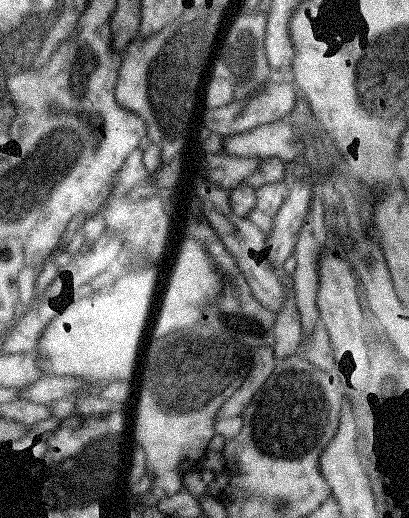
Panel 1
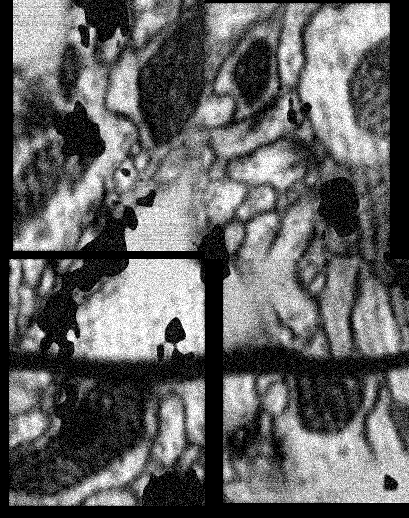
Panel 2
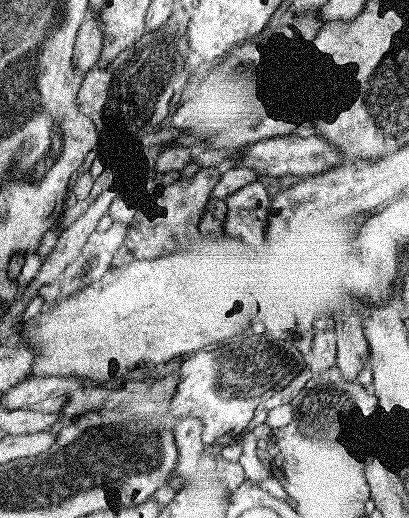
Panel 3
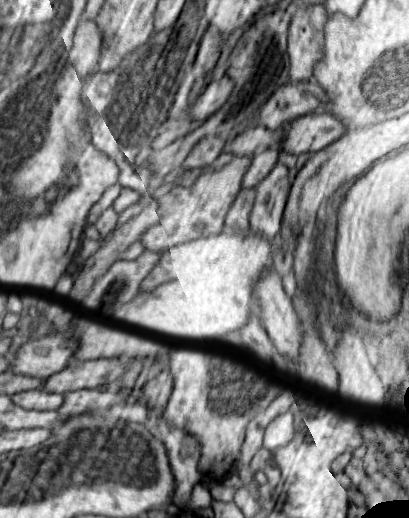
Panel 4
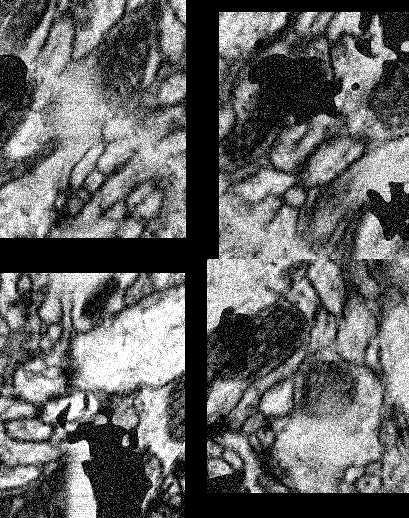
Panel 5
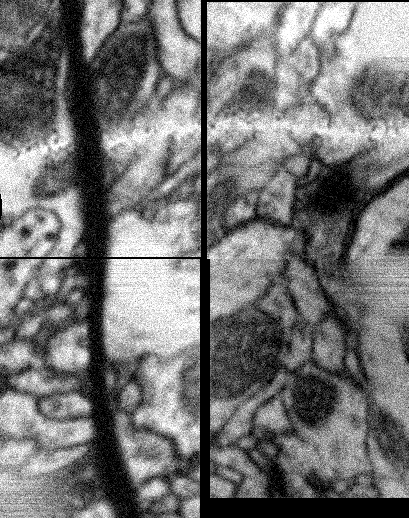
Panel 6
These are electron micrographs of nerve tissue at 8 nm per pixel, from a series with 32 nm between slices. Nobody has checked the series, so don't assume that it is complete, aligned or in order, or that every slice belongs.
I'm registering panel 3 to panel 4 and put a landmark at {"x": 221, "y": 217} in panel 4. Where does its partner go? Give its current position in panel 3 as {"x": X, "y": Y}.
{"x": 194, "y": 229}

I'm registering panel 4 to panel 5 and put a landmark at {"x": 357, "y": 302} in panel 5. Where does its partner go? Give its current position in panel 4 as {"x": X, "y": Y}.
{"x": 320, "y": 359}

